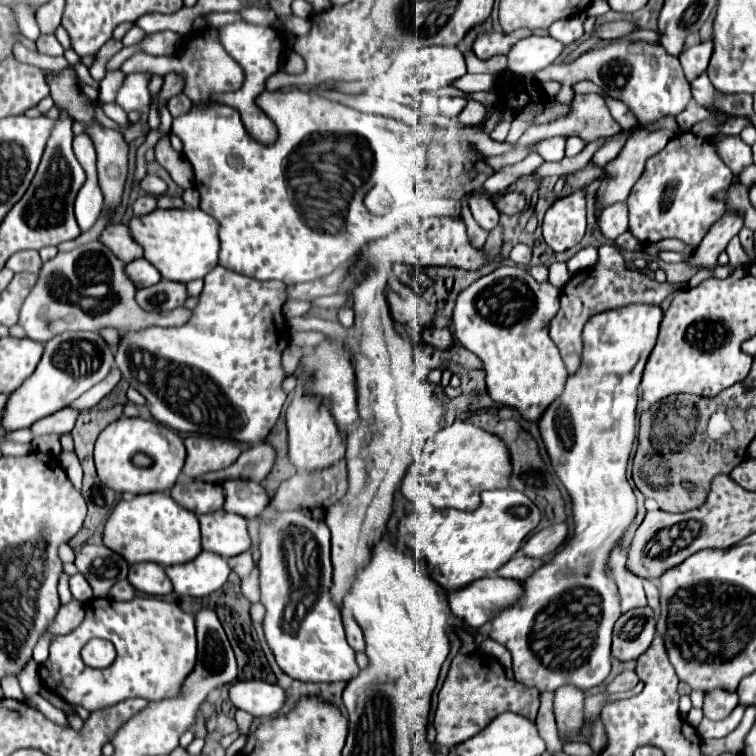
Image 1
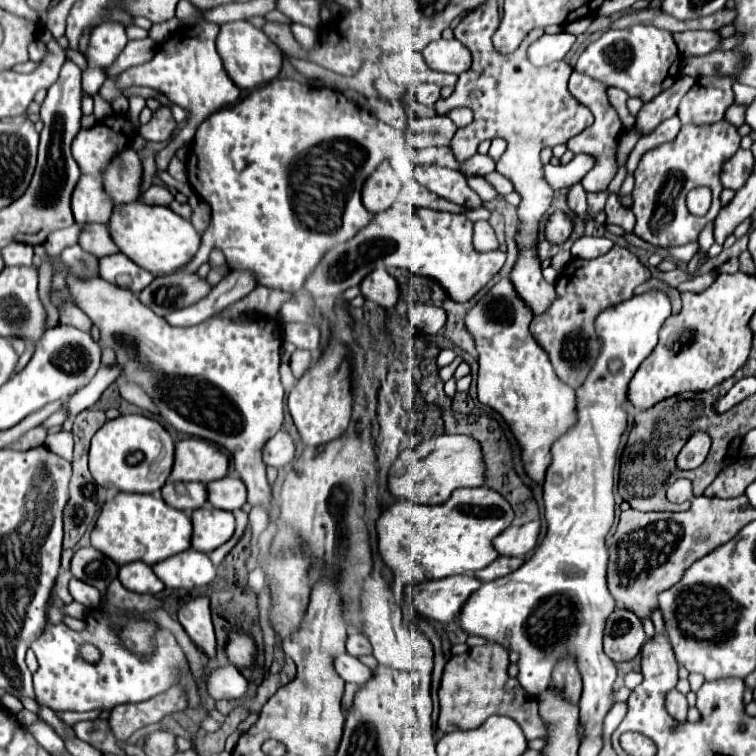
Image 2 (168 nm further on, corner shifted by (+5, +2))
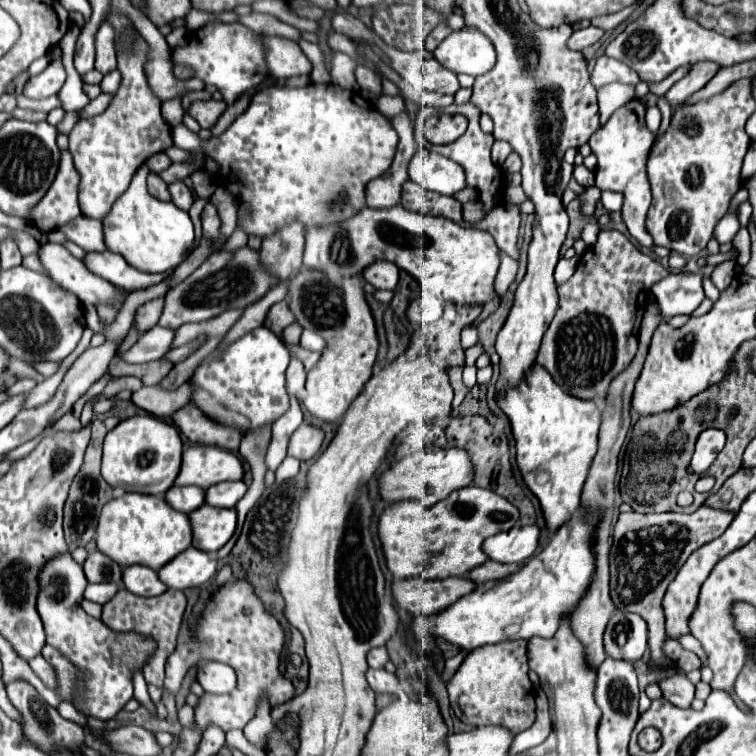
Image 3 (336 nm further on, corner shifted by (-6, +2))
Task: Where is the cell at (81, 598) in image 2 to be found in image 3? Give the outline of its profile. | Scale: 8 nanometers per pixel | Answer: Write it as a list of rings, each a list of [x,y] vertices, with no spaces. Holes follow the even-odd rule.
[[[106,582],[106,584],[90,584],[86,588],[86,600],[90,602],[98,602],[98,604],[106,604],[108,600],[114,598],[114,594],[118,592],[118,586],[112,584],[112,582]]]

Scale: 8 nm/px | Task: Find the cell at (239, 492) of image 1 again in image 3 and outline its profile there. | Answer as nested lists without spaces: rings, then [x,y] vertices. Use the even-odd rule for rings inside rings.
[[[220,482],[218,486],[212,486],[206,490],[206,504],[218,506],[218,508],[234,508],[236,502],[246,494],[248,486],[238,482]]]

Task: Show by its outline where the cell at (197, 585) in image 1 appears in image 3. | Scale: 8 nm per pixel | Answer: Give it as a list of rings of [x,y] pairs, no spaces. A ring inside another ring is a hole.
[[[188,548],[180,558],[174,558],[158,570],[160,580],[172,590],[186,590],[208,584],[216,576],[216,556],[198,548]]]

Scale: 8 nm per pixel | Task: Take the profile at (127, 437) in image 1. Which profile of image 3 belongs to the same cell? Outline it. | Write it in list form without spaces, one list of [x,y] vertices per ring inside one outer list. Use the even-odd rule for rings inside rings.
[[[132,416],[122,420],[116,428],[112,428],[104,438],[104,456],[102,456],[102,476],[112,488],[124,488],[126,492],[140,492],[140,494],[164,494],[176,480],[182,462],[182,440],[178,430],[172,424],[156,416]]]

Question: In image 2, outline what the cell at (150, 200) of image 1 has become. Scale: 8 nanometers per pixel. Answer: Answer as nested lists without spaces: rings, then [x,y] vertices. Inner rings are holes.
[[[151,186],[149,190],[145,190],[143,192],[143,196],[141,196],[141,200],[145,202],[145,204],[163,204],[163,206],[167,206],[171,200],[173,200],[173,194],[167,190],[167,188],[163,188],[163,186]]]

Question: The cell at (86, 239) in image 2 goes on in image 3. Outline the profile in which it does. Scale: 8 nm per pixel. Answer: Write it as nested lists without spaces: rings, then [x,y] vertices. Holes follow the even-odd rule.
[[[80,214],[72,222],[68,222],[64,226],[58,226],[58,230],[68,240],[78,244],[86,252],[102,252],[102,250],[106,250],[104,236],[102,236],[102,222],[100,220],[86,218],[86,216]]]

